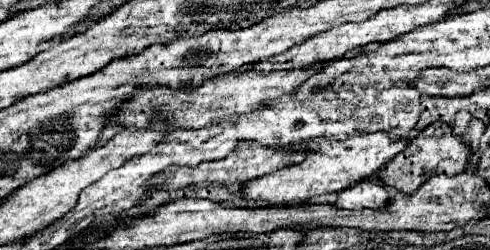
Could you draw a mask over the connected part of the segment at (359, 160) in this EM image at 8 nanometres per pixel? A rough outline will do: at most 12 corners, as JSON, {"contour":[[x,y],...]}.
{"contour":[[387,133],[287,145],[301,163],[239,185],[273,207],[339,193],[407,147]]}

